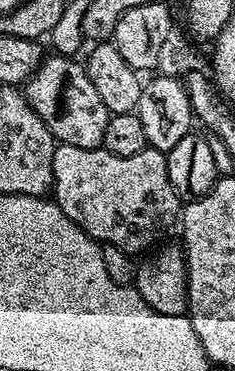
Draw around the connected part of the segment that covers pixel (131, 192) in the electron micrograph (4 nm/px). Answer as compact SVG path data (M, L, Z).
M58 143L52 157L52 177L52 199L58 208L99 244L126 251L132 257L137 256L137 251L149 252L173 223L175 226L180 215L180 196L168 177L166 152L149 145L132 157L116 157L116 153L108 153L103 146L80 149L80 145Z

